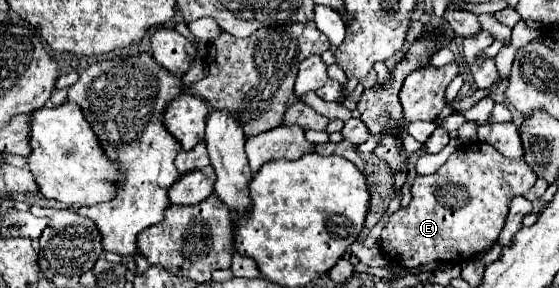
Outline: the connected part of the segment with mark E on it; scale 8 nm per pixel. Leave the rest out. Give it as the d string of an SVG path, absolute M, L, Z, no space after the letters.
M469 143L453 153L435 173L415 177L411 203L393 213L381 233L381 249L403 267L429 261L465 261L497 241L509 203L533 187L537 175L525 161L505 159L487 143Z

